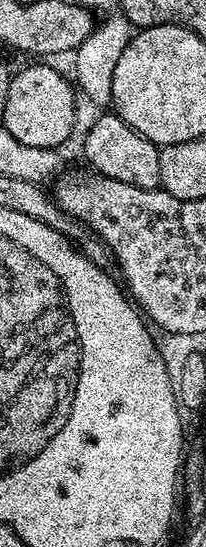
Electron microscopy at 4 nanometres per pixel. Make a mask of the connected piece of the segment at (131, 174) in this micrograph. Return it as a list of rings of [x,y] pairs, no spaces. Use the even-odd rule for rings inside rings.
[[[114,114],[99,116],[91,124],[83,140],[83,156],[98,175],[108,176],[117,182],[125,182],[138,188],[159,188],[161,178],[160,145],[145,138],[133,126]]]

